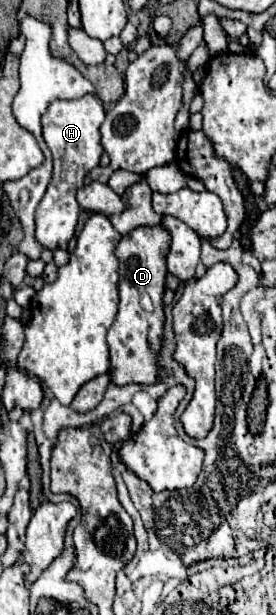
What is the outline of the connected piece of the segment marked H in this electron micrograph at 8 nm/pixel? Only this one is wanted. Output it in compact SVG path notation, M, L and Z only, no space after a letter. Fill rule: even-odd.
M83 96L83 98L77 98L77 100L55 100L47 112L43 114L41 122L43 122L43 138L53 154L53 180L43 196L43 200L39 202L39 208L37 208L37 214L35 214L35 224L37 224L37 240L49 248L49 250L55 250L57 246L59 248L67 248L69 240L73 238L75 234L75 226L77 226L77 218L79 218L79 202L75 198L75 192L79 186L83 186L83 180L85 176L99 164L99 158L103 154L103 146L101 146L101 136L99 136L99 126L103 124L103 118L105 118L105 112L103 112L103 104L97 96Z

